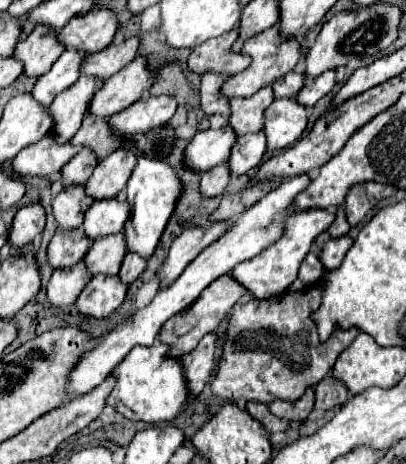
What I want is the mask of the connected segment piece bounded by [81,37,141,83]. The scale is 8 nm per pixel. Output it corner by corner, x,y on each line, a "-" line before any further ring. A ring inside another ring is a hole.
127,37
121,43
111,43
103,51
87,55
85,63
81,65
81,75
89,75
101,81
111,77
113,73
121,71
129,61
133,61
139,53
139,37

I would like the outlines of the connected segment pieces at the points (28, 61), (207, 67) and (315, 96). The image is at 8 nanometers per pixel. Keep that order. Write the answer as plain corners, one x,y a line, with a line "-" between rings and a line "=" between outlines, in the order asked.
37,25
25,39
19,41
15,57
25,63
27,75
41,77
61,57
65,47
57,41
57,31
47,25
=
239,29
229,31
229,35
221,35
221,39
209,39
201,43
201,47
195,47
187,59
187,65
195,73
207,73
217,71
221,75
235,75
249,67
251,57
243,53
233,53
231,45
239,37
=
325,71
317,79
311,79
311,81
305,83
305,87
297,93
297,101
305,107
313,107
333,87
335,87
335,71

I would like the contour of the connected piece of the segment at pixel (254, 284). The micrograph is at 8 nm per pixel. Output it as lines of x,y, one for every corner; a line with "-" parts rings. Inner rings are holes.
309,209
309,211
297,211
289,215
289,221
285,223
285,229
281,233
281,237
265,247
265,251
261,251
259,255
255,255
249,261
239,263
237,267
233,267
233,271
229,273
241,287
245,287
255,299
267,299
273,297
285,289
289,289
289,285
297,279
297,269
301,265
301,261
305,259
305,255
311,249
311,243
315,241
315,237
325,231
325,227
333,223
333,213
331,211
323,211
323,209

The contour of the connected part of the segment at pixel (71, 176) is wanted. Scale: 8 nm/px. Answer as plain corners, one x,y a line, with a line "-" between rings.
83,149
79,151
65,167
63,167
63,187
69,185
79,185
85,183
89,179
89,175
93,173
93,169
97,167
99,159
97,155
93,155
91,149

